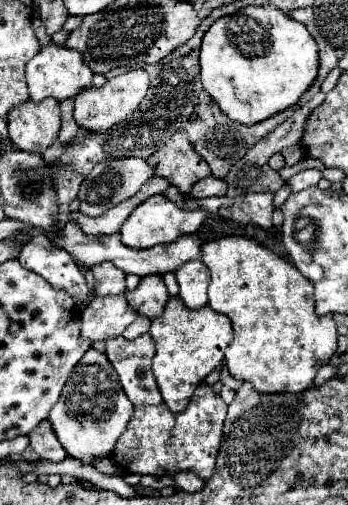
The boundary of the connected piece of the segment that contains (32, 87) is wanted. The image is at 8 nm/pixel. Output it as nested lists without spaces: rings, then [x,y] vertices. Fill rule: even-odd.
[[[47,45],[43,47],[29,63],[27,63],[27,85],[29,85],[29,99],[33,103],[41,103],[45,97],[53,97],[57,101],[73,99],[77,97],[83,89],[89,89],[93,81],[93,71],[83,63],[83,57],[79,51],[67,49],[67,47],[57,47],[57,45]]]

